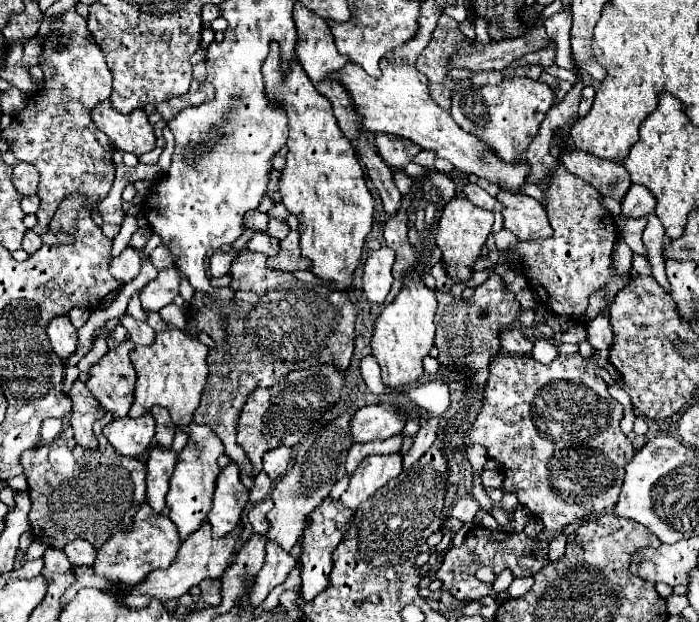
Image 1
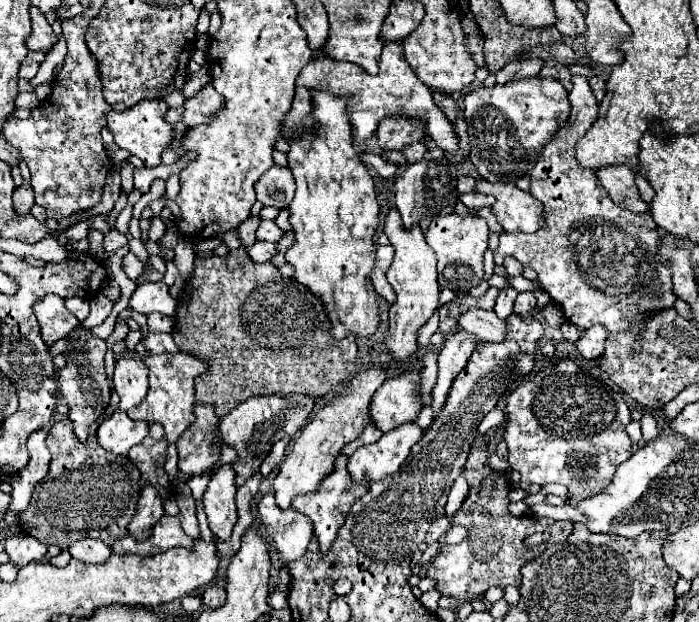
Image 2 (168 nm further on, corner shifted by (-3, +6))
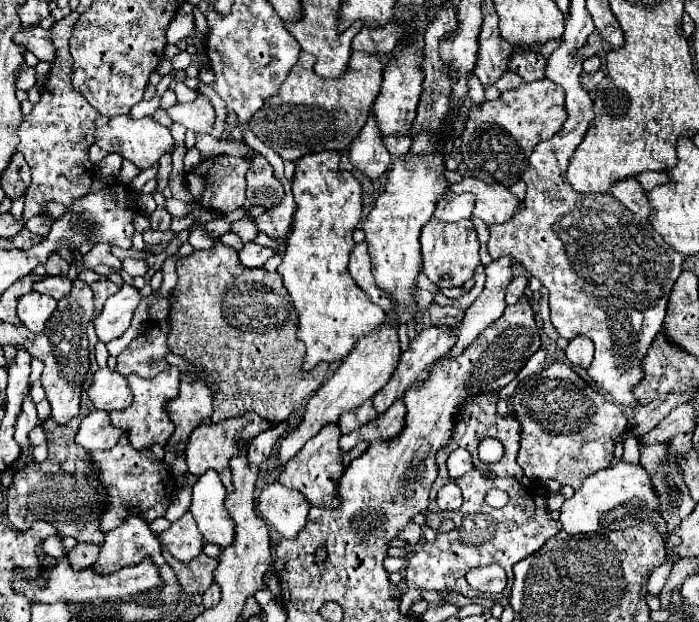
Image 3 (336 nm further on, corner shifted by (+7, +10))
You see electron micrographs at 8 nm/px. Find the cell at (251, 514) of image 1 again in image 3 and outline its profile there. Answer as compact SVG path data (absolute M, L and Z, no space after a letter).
M274 482L262 490L258 510L282 538L296 538L298 532L306 526L310 504L304 500L302 492L288 490L280 482Z

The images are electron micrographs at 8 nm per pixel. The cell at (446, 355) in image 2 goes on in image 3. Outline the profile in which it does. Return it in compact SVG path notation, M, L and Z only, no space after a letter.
M502 256L500 260L494 260L492 264L486 266L486 284L480 298L466 310L468 314L464 316L464 320L454 328L458 340L448 354L450 358L458 356L470 342L474 342L474 338L484 328L488 328L488 324L492 324L504 314L504 308L506 308L504 294L508 284L514 278L514 272L512 272L514 262L516 260L512 260L510 256Z

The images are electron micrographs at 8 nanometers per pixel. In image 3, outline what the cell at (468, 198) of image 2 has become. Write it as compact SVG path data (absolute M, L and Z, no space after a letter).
M446 194L434 210L434 218L440 222L458 222L472 216L474 196L472 194Z

